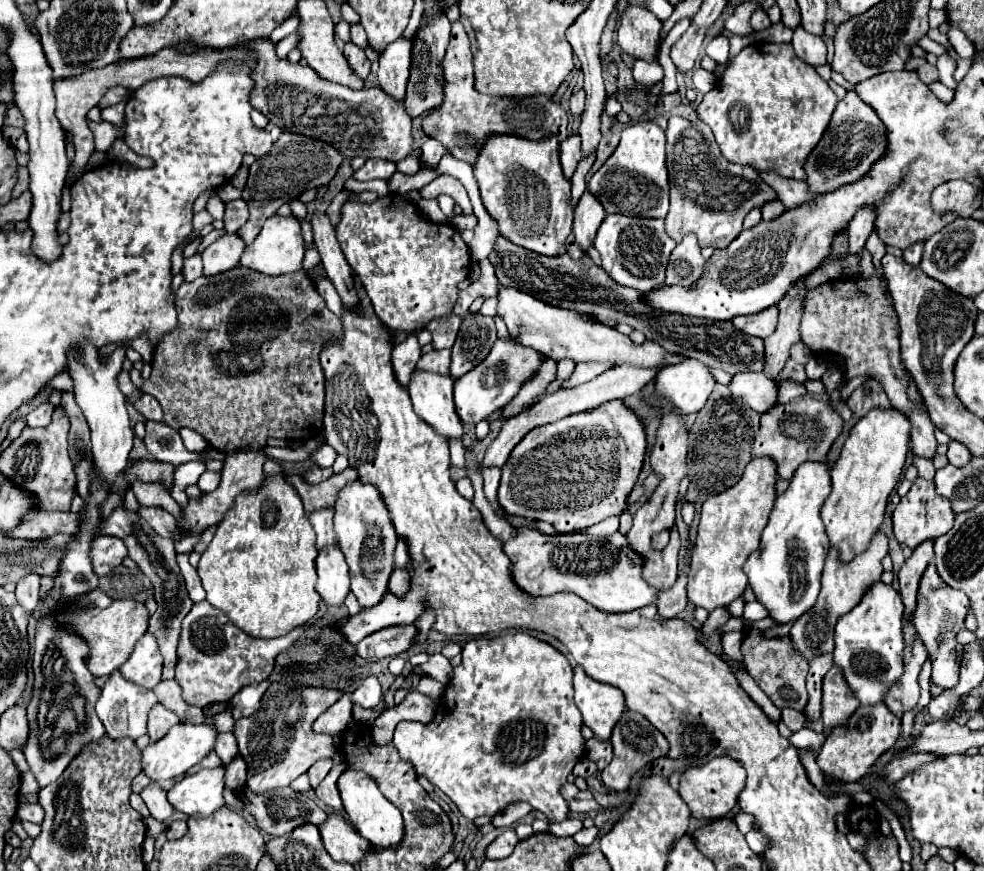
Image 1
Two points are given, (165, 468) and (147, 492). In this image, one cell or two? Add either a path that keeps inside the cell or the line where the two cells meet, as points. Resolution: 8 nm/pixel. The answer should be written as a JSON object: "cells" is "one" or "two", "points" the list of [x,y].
{"cells":"two","points":[[129,483],[131,483],[132,480],[134,480],[134,478],[139,478],[141,481],[146,482],[158,481],[162,482],[165,491],[168,491]]}

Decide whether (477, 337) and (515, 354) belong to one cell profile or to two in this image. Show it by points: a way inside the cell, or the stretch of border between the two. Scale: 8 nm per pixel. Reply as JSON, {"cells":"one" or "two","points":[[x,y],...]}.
{"cells":"two","points":[[454,380],[459,379],[465,373],[472,371],[477,365],[480,365],[492,351],[498,339]]}

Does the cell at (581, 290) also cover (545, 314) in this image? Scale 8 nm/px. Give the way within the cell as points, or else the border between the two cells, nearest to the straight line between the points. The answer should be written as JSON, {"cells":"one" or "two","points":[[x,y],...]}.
{"cells":"two","points":[[516,288],[537,296],[537,299],[542,299],[545,303],[581,312],[603,324]]}

